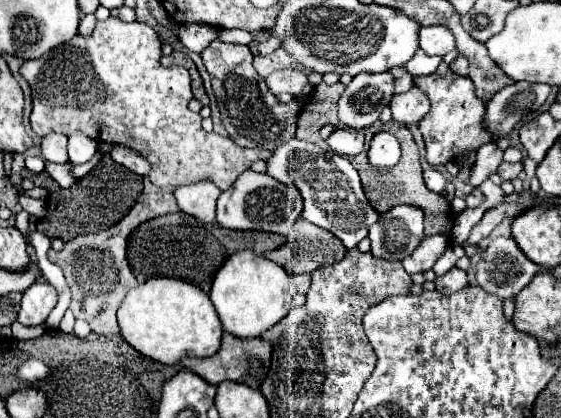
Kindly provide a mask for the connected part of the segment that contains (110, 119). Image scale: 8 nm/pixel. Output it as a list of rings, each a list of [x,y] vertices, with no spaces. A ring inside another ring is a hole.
[[[109,16],[107,20],[97,20],[97,26],[93,30],[91,36],[75,36],[71,38],[69,42],[65,42],[63,46],[57,46],[55,50],[43,54],[41,58],[35,58],[35,60],[27,60],[21,64],[19,72],[21,76],[29,82],[31,86],[31,98],[33,98],[33,110],[31,110],[31,128],[37,136],[47,136],[51,132],[61,132],[65,136],[73,134],[73,132],[81,132],[97,142],[107,142],[107,144],[121,144],[121,146],[127,146],[127,148],[133,148],[135,152],[139,152],[149,164],[151,164],[151,172],[149,172],[149,180],[159,186],[159,188],[177,188],[177,186],[183,186],[183,184],[193,184],[193,182],[199,182],[199,180],[211,180],[219,186],[219,190],[227,190],[237,178],[239,174],[243,174],[245,170],[251,168],[251,164],[255,160],[267,160],[271,156],[269,150],[263,150],[263,148],[241,148],[237,146],[231,138],[225,138],[225,136],[219,136],[215,132],[205,132],[201,128],[201,116],[197,112],[191,112],[187,108],[187,102],[193,98],[191,94],[191,80],[189,80],[189,72],[183,68],[183,66],[161,66],[159,62],[161,58],[161,42],[157,40],[157,34],[151,26],[143,24],[143,22],[123,22],[119,18],[113,18]]]

